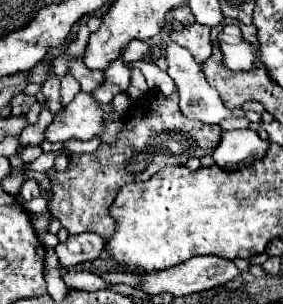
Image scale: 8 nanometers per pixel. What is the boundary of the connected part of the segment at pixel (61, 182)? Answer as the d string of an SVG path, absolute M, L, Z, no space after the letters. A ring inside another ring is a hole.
M174 90L170 96L162 92L148 92L140 100L136 100L130 110L128 110L128 122L118 134L118 142L108 146L102 144L94 154L72 154L72 160L64 172L58 172L54 168L46 170L46 176L50 178L52 184L52 202L48 202L50 214L60 220L62 228L68 230L68 234L82 234L82 232L92 232L102 238L112 236L112 218L108 216L108 204L116 198L116 192L128 184L128 182L142 182L152 178L158 170L164 166L184 166L190 158L202 158L206 154L212 154L216 146L220 144L222 128L220 126L210 126L210 124L200 124L198 120L188 120L180 110L178 110L178 92Z

